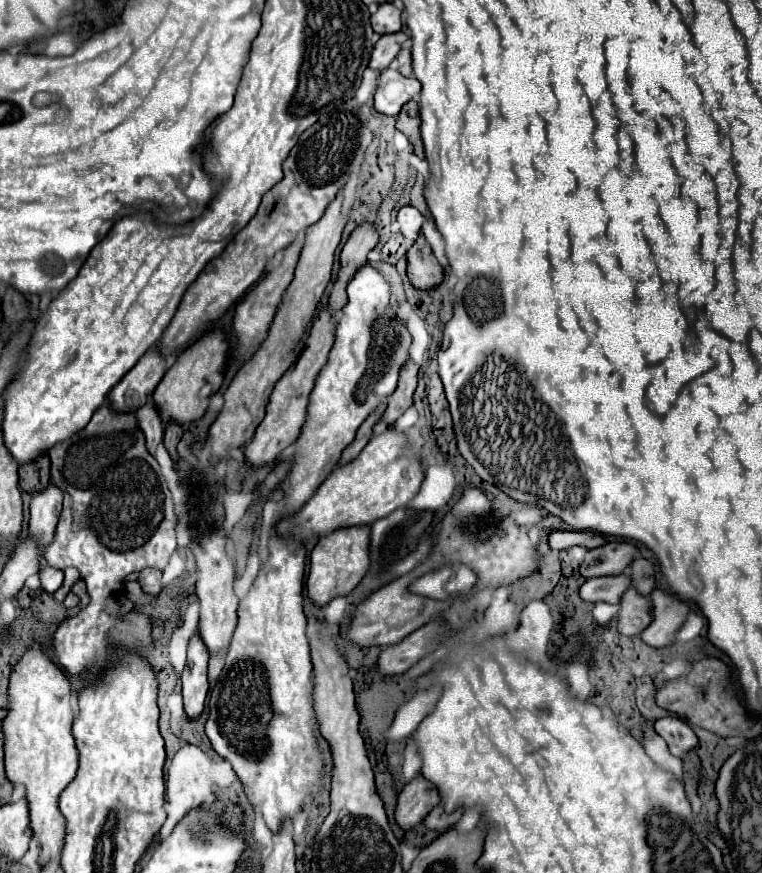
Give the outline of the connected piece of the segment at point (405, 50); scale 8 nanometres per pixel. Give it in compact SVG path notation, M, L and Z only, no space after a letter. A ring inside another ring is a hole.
M407 39L397 55L397 63L399 63L399 73L405 77L413 77L413 69L411 69L411 41Z

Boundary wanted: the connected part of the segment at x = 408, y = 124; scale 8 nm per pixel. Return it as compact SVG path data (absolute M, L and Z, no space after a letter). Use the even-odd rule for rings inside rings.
M409 101L409 103L403 105L403 109L401 109L399 117L397 117L397 129L407 135L407 139L415 147L417 157L423 159L425 155L423 155L423 141L421 141L421 135L419 135L419 127L421 127L419 107L417 107L415 101Z

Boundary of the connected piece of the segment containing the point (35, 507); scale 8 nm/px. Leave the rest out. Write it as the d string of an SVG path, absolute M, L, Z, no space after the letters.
M51 481L43 491L35 493L31 499L29 533L43 547L49 545L53 539L53 531L55 531L55 525L57 525L59 515L61 515L61 503L63 503L61 489L53 487Z

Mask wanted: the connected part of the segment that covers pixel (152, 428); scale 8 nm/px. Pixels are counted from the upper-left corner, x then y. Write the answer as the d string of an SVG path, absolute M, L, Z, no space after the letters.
M149 399L143 407L139 407L135 411L137 415L137 421L139 421L139 427L143 429L145 437L147 437L147 449L151 453L155 453L155 447L163 441L163 421L157 413L157 407L155 403Z

